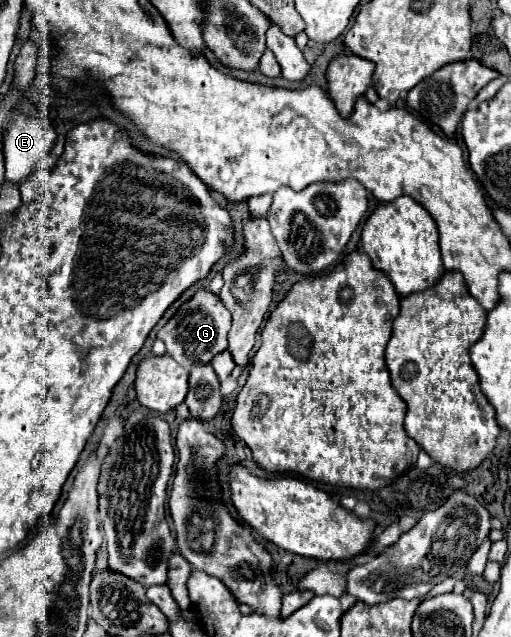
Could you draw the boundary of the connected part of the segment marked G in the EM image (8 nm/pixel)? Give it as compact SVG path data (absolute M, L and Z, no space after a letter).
M200 288L188 302L184 302L176 314L158 330L158 338L166 344L168 354L184 368L190 368L198 362L210 362L220 350L228 346L228 330L230 330L230 312L220 302L216 294L206 288Z

